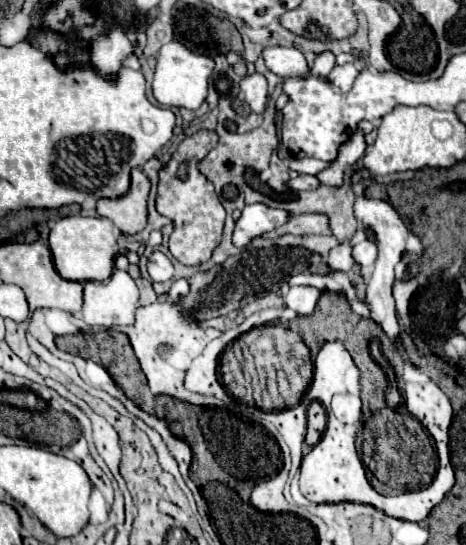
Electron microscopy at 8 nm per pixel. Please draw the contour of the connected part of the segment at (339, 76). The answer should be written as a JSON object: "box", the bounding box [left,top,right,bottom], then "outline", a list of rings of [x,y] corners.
{"box":[328,63,360,91],"outline":[[[352,63],[342,65],[342,67],[336,65],[332,69],[332,73],[328,75],[328,81],[334,83],[336,87],[340,87],[342,91],[350,91],[352,85],[354,85],[354,79],[358,77],[358,73],[360,73],[360,69],[356,65],[352,65]]]}

